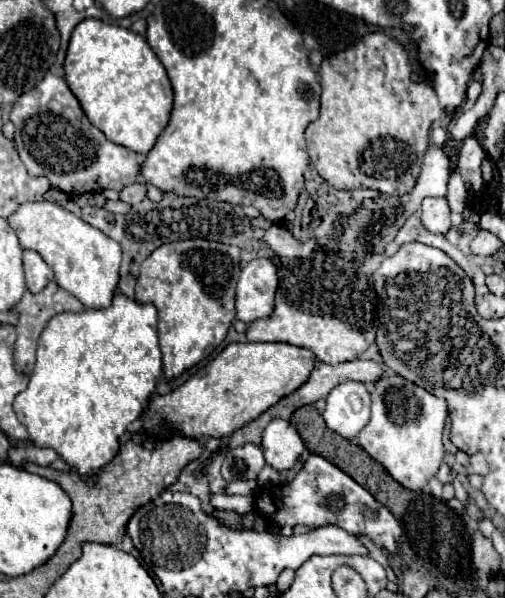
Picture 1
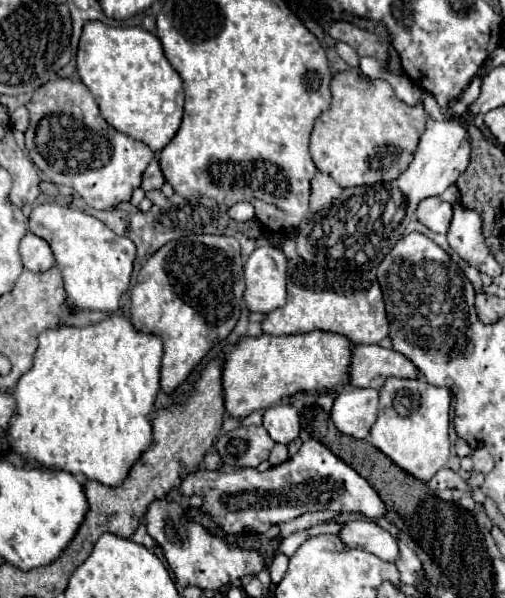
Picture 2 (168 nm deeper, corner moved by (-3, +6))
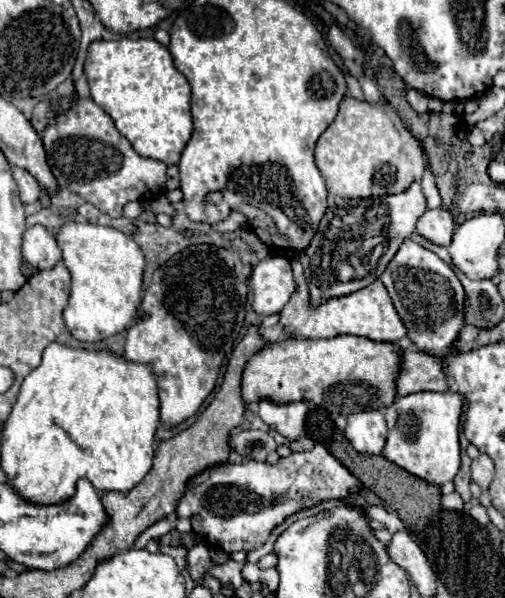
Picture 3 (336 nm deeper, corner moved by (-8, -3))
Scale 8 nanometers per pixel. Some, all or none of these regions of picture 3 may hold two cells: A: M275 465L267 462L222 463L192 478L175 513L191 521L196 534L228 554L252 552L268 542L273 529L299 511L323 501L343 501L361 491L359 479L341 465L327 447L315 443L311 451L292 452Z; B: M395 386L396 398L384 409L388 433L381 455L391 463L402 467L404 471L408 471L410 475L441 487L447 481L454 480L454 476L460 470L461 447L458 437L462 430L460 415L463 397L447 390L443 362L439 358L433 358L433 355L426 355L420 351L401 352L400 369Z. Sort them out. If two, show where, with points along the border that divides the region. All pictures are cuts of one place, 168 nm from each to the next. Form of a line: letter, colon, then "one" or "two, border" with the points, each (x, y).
A: one
B: two, border (447, 390), (421, 390), (396, 398)

